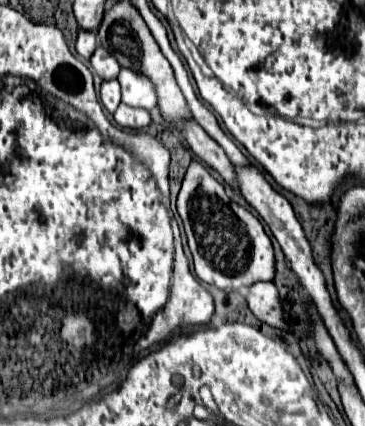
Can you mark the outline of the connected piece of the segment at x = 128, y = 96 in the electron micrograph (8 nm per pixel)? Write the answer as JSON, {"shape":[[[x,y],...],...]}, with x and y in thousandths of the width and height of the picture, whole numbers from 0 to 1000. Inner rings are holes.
{"shape":[[[332,162],[326,171],[326,195],[332,195],[332,237],[353,251],[386,251],[414,261],[430,246],[430,223],[414,200],[414,190],[397,176],[381,176],[353,162]]]}

